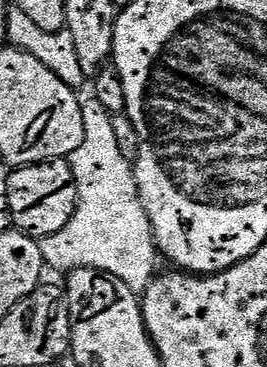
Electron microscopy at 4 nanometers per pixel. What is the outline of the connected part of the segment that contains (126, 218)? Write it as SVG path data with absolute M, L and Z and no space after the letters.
M94 98L85 99L80 109L84 137L78 150L74 150L70 157L72 173L76 179L76 209L70 222L66 222L62 230L40 240L42 258L51 271L53 268L56 272L67 274L74 270L93 268L126 282L126 286L130 286L132 292L142 294L150 286L153 276L157 275L158 249L150 226L150 218L138 194L136 169L133 161L127 160L119 150L118 141L114 135L113 113L108 112L106 106L102 106L102 102Z

